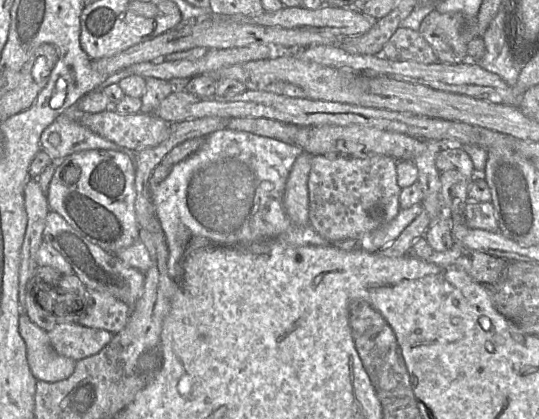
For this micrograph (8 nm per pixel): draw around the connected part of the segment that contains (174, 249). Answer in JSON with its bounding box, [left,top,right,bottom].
[151,128,329,277]

